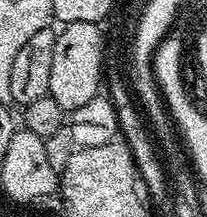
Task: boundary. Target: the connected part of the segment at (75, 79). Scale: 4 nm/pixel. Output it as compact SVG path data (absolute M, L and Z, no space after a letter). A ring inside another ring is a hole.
M70 23L64 25L56 34L54 43L54 60L50 67L50 87L48 95L52 96L55 103L65 111L82 107L85 103L97 97L101 92L102 74L106 69L106 37L101 26L97 23Z

